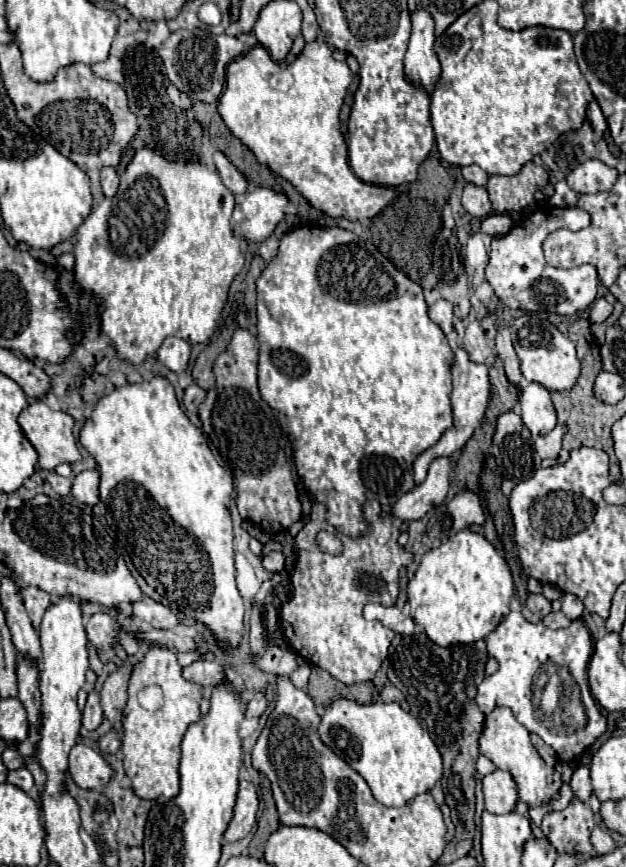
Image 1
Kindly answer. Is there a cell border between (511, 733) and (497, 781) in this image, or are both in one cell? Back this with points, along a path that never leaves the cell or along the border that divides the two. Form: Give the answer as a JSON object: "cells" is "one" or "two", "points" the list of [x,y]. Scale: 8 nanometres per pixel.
{"cells":"two","points":[[496,768],[504,769],[511,773],[513,779],[515,780],[515,783],[517,784],[517,791],[519,794],[520,801]]}

